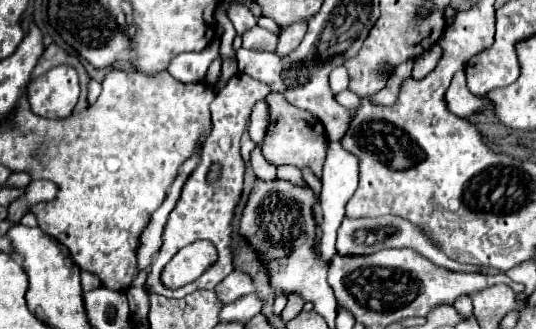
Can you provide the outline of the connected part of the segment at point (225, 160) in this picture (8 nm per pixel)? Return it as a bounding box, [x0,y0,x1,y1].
[146,73,270,297]

